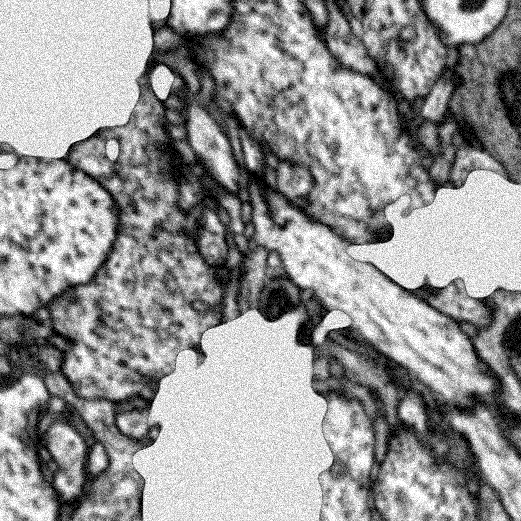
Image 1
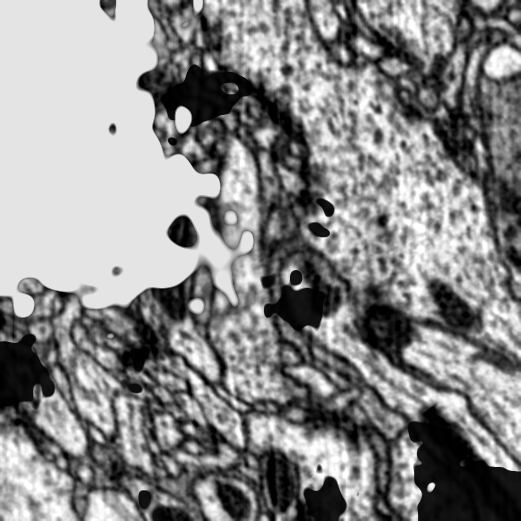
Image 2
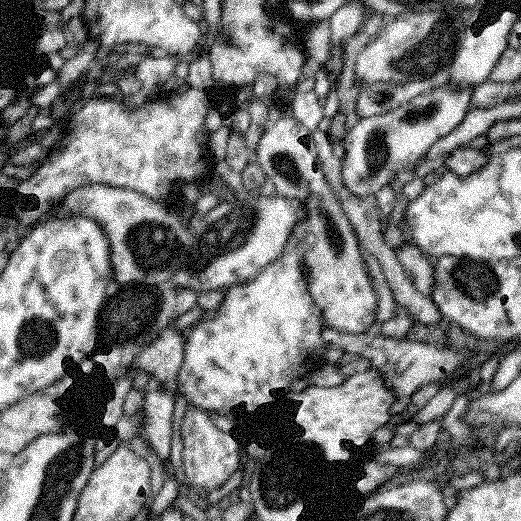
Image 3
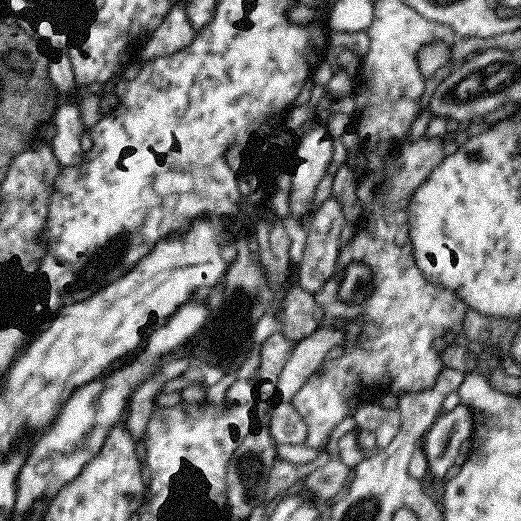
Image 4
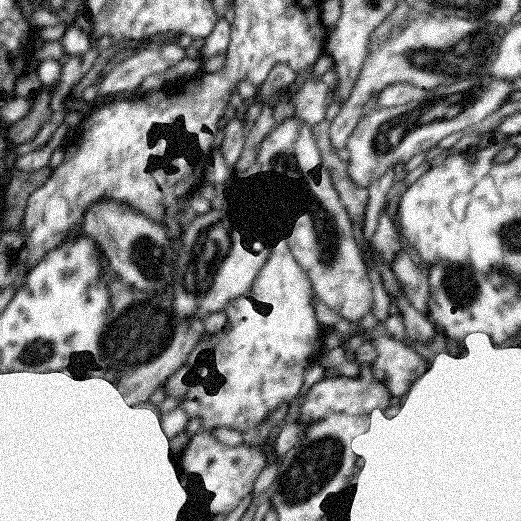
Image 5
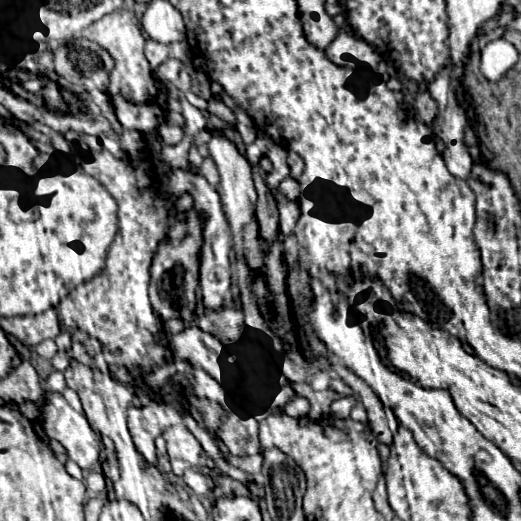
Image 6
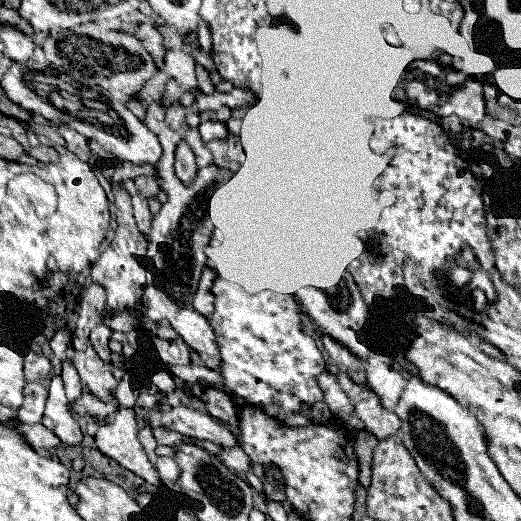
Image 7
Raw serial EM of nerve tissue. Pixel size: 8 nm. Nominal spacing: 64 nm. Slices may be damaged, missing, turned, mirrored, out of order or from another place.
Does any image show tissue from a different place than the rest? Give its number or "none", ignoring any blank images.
none

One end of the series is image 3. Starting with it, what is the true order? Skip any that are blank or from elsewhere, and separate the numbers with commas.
3, 5, 7, 2, 6, 4, 1

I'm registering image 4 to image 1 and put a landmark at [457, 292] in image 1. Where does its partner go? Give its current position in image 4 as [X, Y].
[69, 275]

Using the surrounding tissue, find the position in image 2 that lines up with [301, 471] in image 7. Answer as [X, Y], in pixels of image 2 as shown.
[310, 470]

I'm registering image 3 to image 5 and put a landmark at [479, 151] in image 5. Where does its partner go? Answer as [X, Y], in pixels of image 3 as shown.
[471, 163]

